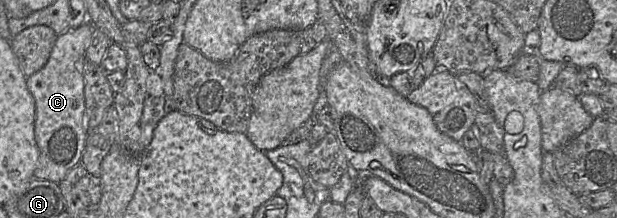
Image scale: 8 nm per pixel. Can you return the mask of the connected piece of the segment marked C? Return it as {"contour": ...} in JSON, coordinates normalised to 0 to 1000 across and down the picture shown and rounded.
{"contour":[[[141,92],[131,119],[96,161],[75,294],[42,358],[42,394],[57,459],[57,642],[63,729],[55,817],[96,839],[126,748],[141,633],[133,289],[154,119]]]}

